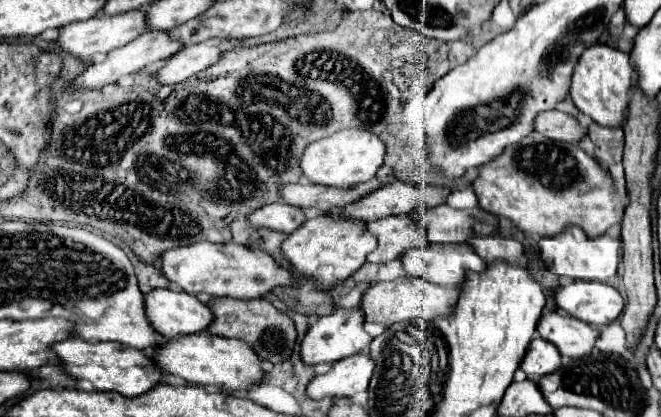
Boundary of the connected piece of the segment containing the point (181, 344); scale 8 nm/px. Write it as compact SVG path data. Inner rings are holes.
M209 332L195 336L179 336L177 340L169 340L161 344L157 356L159 356L159 364L163 364L163 372L181 376L189 384L215 388L225 394L249 390L251 386L261 384L265 376L265 370L261 366L263 360L255 354L255 350L249 344L245 344L243 340L221 338Z

